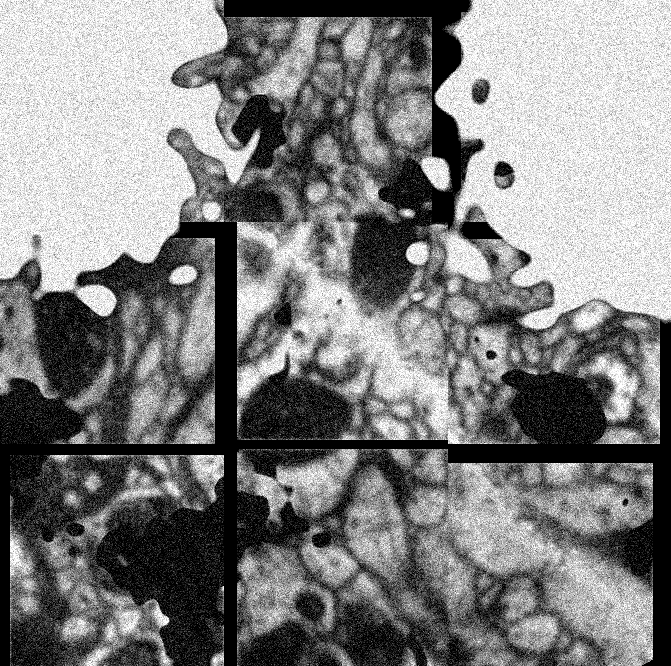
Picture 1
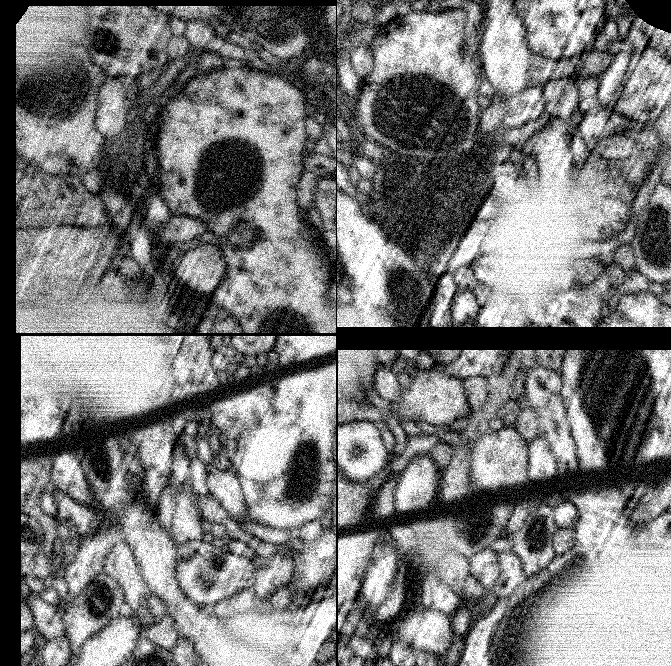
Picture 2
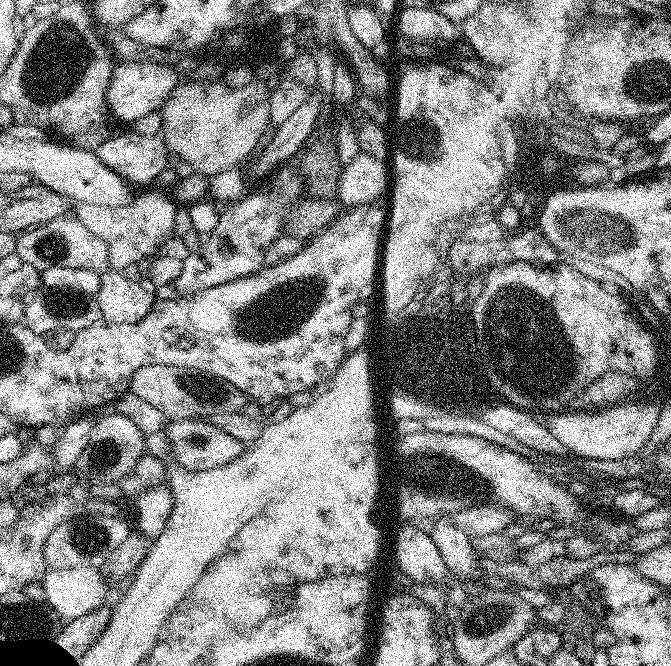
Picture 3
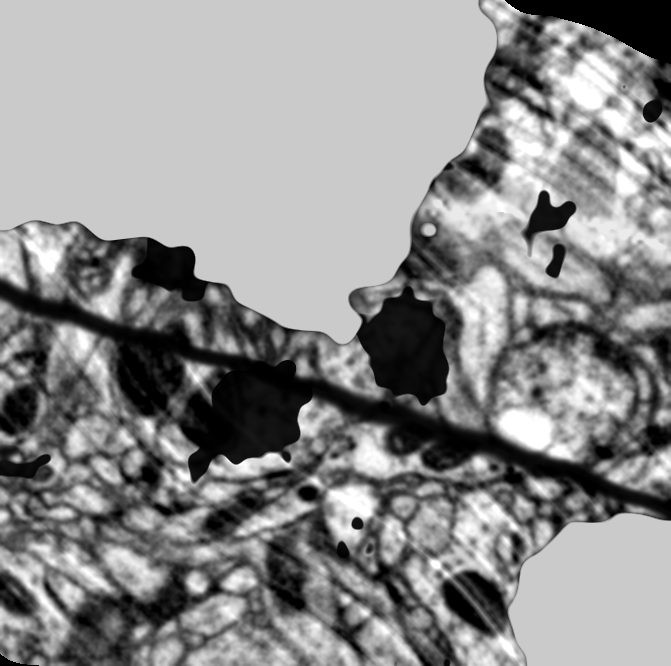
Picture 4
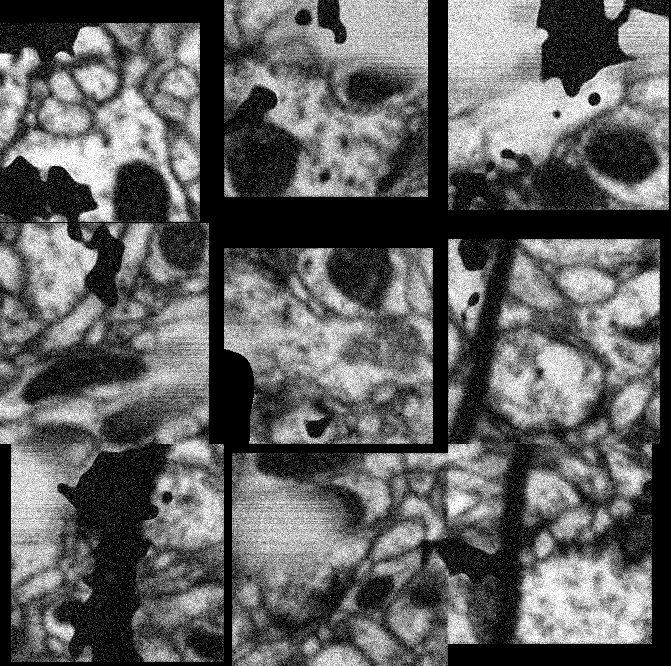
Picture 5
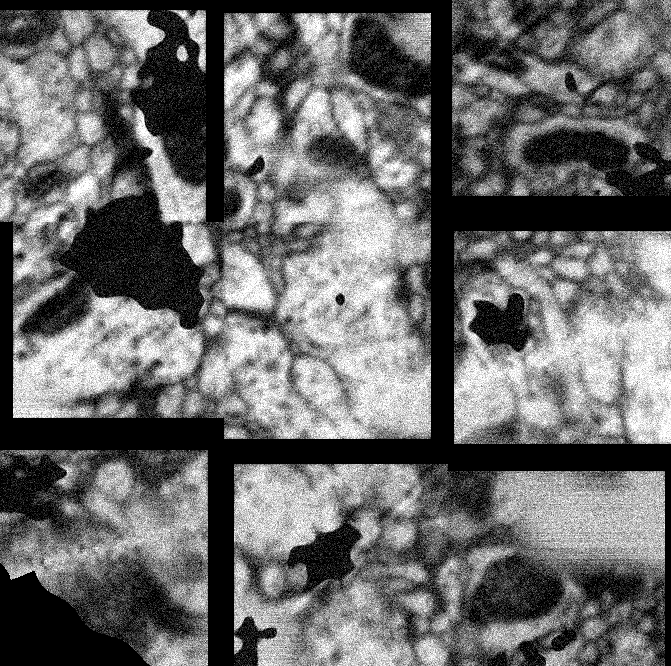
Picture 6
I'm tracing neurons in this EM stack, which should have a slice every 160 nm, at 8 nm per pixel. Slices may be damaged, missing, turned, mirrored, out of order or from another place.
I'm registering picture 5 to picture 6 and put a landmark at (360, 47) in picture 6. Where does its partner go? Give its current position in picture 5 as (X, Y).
(134, 426)

